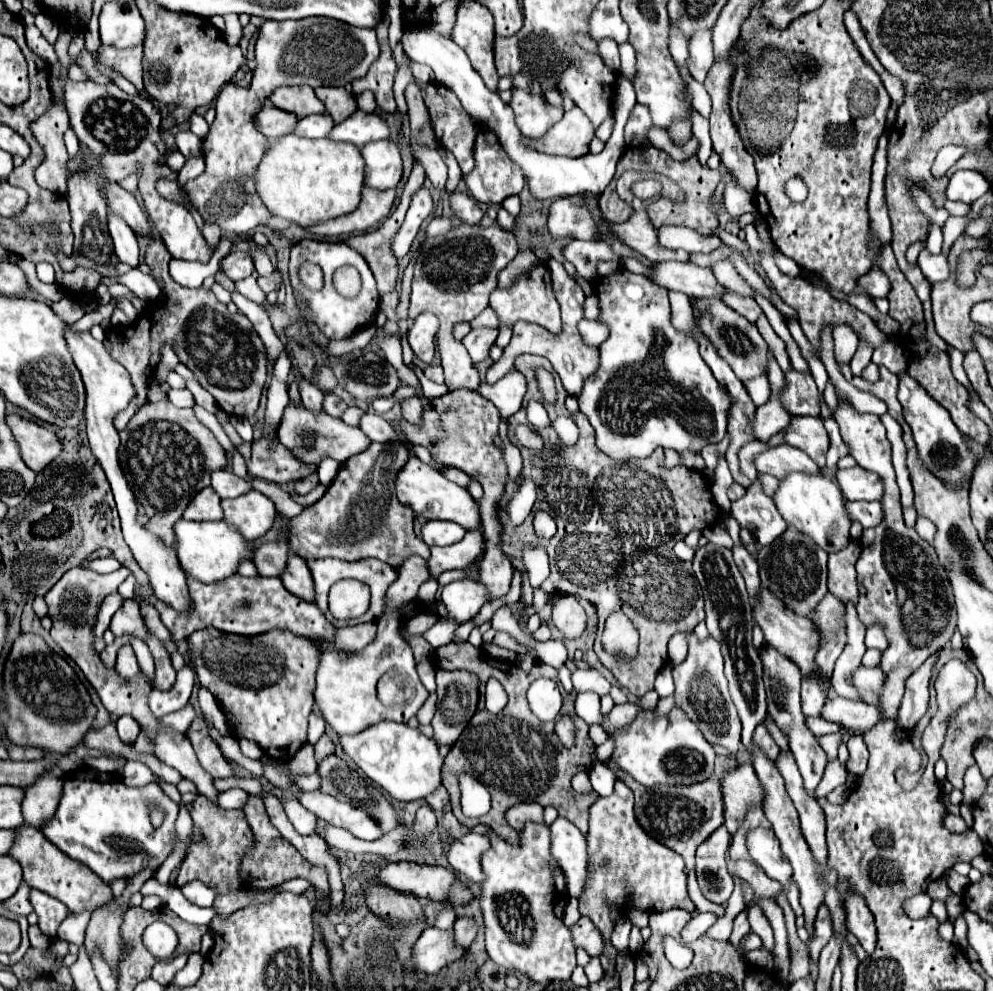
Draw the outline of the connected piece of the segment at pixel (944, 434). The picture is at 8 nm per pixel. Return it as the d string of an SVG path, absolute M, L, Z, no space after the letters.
M906 370L898 374L898 380L900 380L898 400L904 408L904 420L910 424L914 432L914 440L916 440L922 462L938 478L946 480L948 484L958 484L964 474L972 472L972 466L974 466L974 454L968 452L964 436L958 432L958 428L954 428L954 422L950 420L950 414L946 412L946 408L942 408L936 400L932 400L932 396L926 394L922 386L912 376L908 376Z

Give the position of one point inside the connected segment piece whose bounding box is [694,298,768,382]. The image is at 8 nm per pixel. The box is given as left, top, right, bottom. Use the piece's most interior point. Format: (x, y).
(738, 341)

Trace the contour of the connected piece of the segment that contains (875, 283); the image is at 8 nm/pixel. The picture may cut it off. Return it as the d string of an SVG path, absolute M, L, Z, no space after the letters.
M874 266L866 276L858 278L858 286L864 288L874 298L886 298L890 292L890 280L878 266Z

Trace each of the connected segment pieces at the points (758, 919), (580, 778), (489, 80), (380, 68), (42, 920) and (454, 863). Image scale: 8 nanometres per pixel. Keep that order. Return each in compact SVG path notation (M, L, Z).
M750 906L748 908L748 920L750 920L752 932L762 938L764 948L766 950L772 950L774 948L774 934L772 934L772 928L770 928L766 916L762 914L762 910L758 906Z
M581 771L574 775L571 780L571 785L578 793L585 794L592 791L589 774L586 771Z
M460 2L450 38L468 54L486 86L496 90L500 78L494 66L494 18L490 10L480 2Z
M383 11L381 23L376 27L378 34L378 44L380 44L380 56L376 62L372 62L372 66L368 68L368 74L362 78L356 78L352 82L352 90L354 94L362 94L364 90L372 90L376 96L376 104L378 108L382 108L384 112L394 112L396 110L396 102L394 102L394 94L392 94L392 82L394 82L394 74L396 74L396 62L388 44L388 27L390 19L387 11Z
M34 888L30 890L30 900L32 900L34 912L38 914L38 926L40 926L42 934L48 938L54 938L60 922L66 918L68 908L60 900L56 900L40 890L34 890Z
M470 832L452 842L448 850L448 862L454 872L466 876L470 882L482 882L486 876L482 872L482 854L490 848L490 838Z

